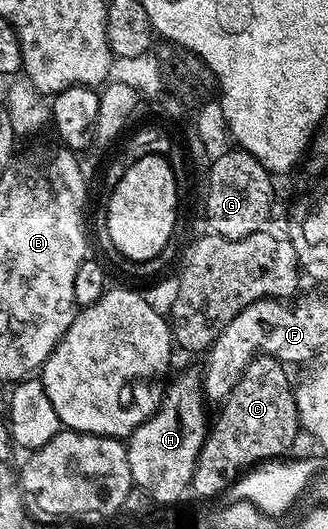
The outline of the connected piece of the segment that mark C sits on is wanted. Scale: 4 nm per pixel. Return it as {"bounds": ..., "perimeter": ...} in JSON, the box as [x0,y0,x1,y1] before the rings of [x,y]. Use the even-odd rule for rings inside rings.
{"bounds":[190,355,300,500],"perimeter":[[[255,355],[254,360],[242,370],[240,381],[230,390],[230,396],[221,404],[218,420],[213,420],[196,469],[192,473],[190,491],[201,500],[226,490],[247,469],[270,460],[281,460],[286,450],[300,436],[298,410],[294,396],[295,384],[290,383],[287,364],[276,357]]]}

